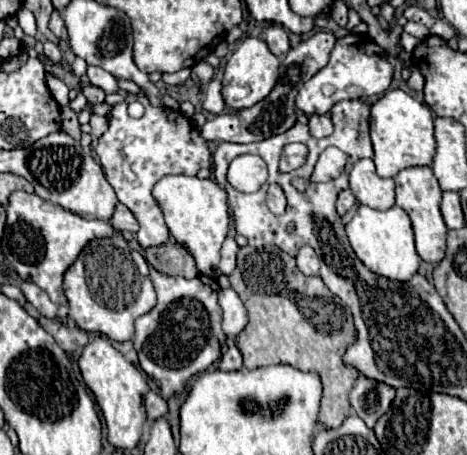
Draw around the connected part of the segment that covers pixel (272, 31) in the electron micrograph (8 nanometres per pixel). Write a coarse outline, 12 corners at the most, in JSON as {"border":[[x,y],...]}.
{"border":[[281,26],[265,30],[265,42],[275,56],[291,50],[289,36]]}

